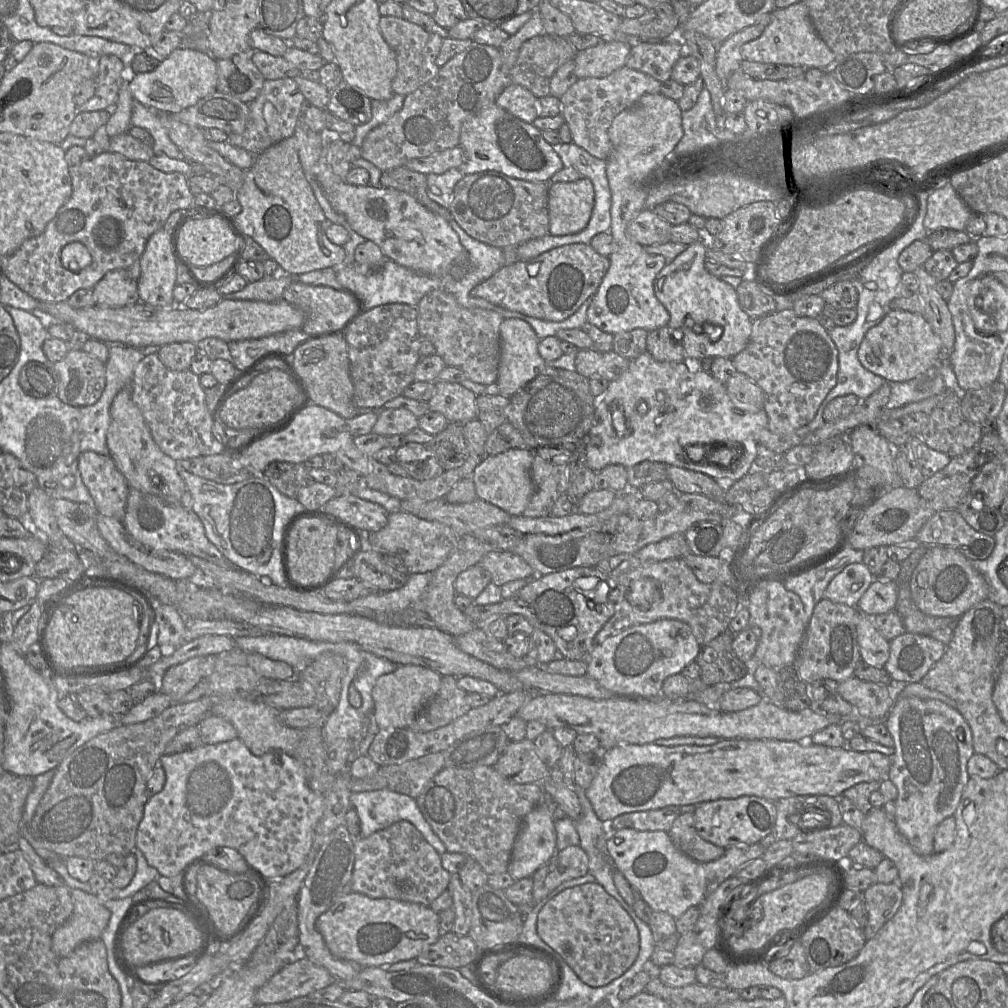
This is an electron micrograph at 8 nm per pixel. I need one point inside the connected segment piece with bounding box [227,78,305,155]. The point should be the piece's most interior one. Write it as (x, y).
(274, 115)

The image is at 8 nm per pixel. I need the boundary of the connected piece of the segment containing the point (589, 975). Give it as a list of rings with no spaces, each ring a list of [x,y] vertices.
[[[596,882],[567,888],[549,900],[538,913],[536,929],[539,937],[591,987],[602,987],[619,978],[639,954],[640,939],[635,922]]]

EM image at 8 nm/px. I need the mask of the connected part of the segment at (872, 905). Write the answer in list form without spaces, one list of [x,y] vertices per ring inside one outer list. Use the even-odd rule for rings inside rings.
[[[874,883],[863,892],[863,901],[868,909],[868,921],[863,932],[865,939],[869,940],[897,913],[903,893],[896,883]]]

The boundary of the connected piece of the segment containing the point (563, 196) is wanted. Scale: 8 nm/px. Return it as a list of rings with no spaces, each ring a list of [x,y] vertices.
[[[582,177],[574,182],[550,182],[549,232],[554,236],[576,234],[589,223],[594,206],[594,186]]]

